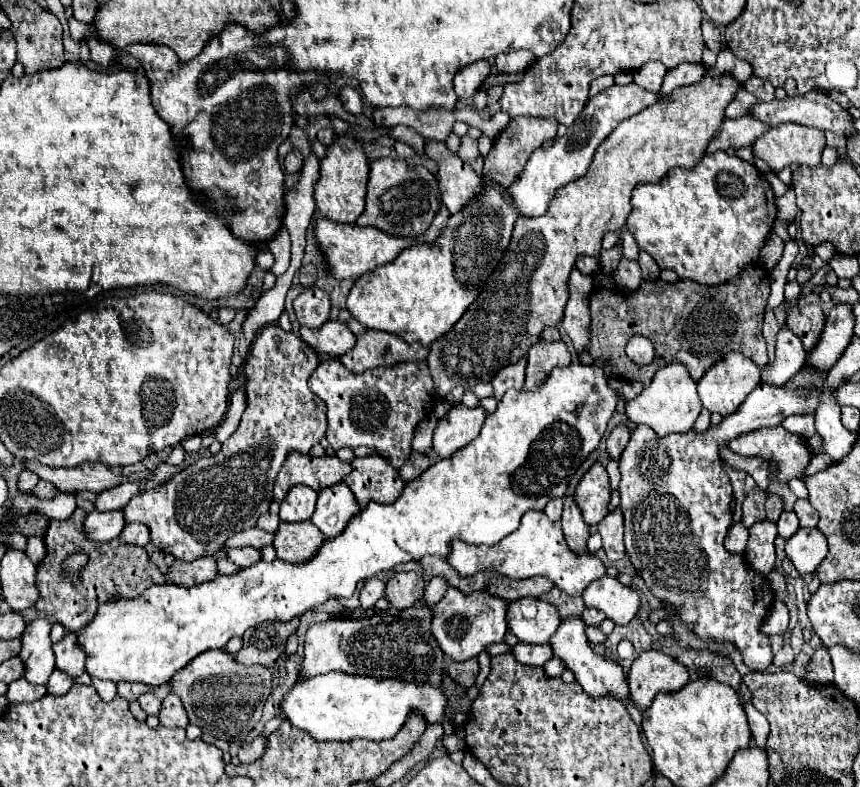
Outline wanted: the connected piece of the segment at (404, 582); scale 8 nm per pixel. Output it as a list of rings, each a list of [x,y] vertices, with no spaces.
[[[395,572],[385,582],[385,598],[393,608],[403,610],[423,600],[425,582],[417,572]]]

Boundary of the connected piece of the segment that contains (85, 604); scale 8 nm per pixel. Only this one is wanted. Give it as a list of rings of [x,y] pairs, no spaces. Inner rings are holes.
[[[77,508],[67,520],[51,520],[43,538],[47,554],[37,564],[35,584],[39,588],[39,600],[35,602],[35,608],[45,612],[47,616],[53,616],[67,628],[67,632],[79,632],[81,628],[85,628],[95,618],[95,612],[101,604],[121,598],[139,598],[149,586],[165,582],[165,576],[157,570],[155,564],[149,562],[145,548],[125,544],[119,538],[111,542],[87,540],[83,532],[85,516],[87,512],[83,508]],[[77,552],[85,552],[89,560],[77,574],[65,576],[63,564],[71,554]]]

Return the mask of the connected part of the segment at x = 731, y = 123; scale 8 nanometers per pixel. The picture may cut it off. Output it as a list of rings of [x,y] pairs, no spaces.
[[[743,116],[743,118],[733,118],[725,120],[715,138],[711,140],[707,152],[717,152],[717,150],[729,150],[729,148],[749,148],[759,136],[769,132],[767,124],[759,124],[753,116]]]

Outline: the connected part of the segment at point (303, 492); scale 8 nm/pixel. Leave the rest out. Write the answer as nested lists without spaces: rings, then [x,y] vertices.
[[[297,484],[281,500],[279,518],[285,520],[285,522],[303,522],[303,520],[309,520],[313,510],[315,510],[315,500],[317,500],[317,492],[313,488]]]

